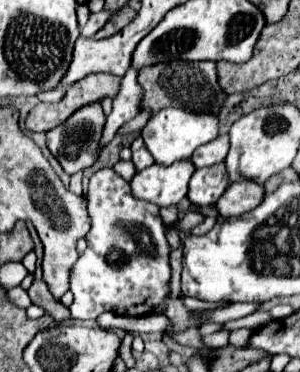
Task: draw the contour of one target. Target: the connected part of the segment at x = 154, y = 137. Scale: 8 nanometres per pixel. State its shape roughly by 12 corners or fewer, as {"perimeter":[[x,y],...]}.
{"perimeter":[[161,109],[141,137],[155,163],[189,159],[217,137],[215,115]]}

